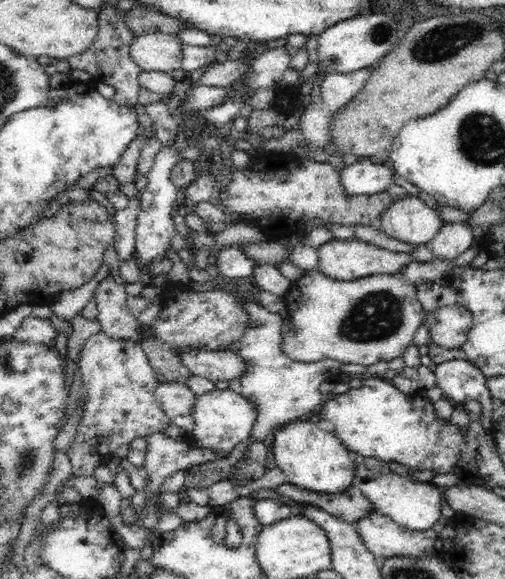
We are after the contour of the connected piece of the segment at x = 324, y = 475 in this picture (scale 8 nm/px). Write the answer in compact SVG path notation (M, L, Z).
M296 421L277 427L271 451L277 467L287 476L288 484L317 493L343 493L353 483L352 453L333 432L321 429L314 422Z

